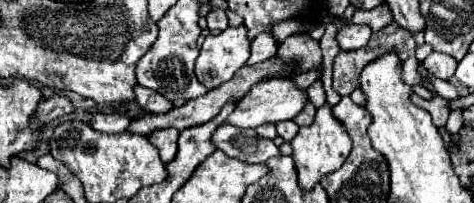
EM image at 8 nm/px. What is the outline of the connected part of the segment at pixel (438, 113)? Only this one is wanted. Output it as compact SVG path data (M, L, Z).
M422 76L422 79L423 85L433 94L433 98L431 98L431 100L417 100L417 106L425 108L425 110L431 114L433 124L435 124L437 128L445 128L447 118L449 118L449 112L451 112L449 102L437 94L428 78Z

